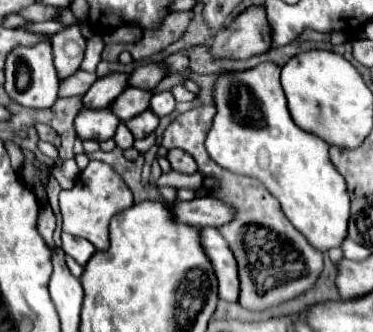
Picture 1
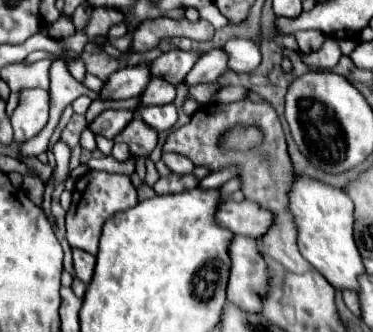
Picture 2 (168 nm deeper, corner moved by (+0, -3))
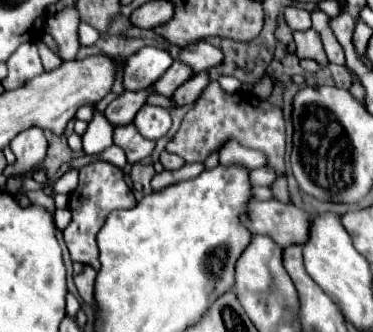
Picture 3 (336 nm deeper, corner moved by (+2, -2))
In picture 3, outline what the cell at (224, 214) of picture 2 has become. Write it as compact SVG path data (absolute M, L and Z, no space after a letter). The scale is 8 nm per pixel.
M251 201L243 215L245 227L253 235L269 235L283 247L303 245L309 239L311 215L295 205L271 201Z

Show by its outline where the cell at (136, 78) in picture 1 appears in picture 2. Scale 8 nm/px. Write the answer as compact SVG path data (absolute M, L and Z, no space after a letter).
M169 50L161 54L155 62L151 62L151 78L163 78L169 84L177 86L185 80L187 72L193 68L195 60L199 58L197 52L183 52L183 50Z

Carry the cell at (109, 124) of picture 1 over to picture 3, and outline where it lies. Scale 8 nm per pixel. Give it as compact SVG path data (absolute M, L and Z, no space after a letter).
M153 87L143 89L143 91L125 91L123 95L119 95L115 101L109 103L105 117L111 125L125 125L125 123L133 123L137 111L147 103L147 97L155 93Z

